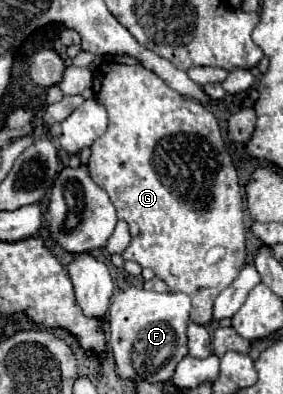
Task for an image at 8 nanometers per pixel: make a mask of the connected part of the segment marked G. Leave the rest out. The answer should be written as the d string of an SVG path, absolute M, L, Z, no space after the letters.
M103 62L101 66L97 66L97 72L93 74L93 92L95 98L107 108L109 114L109 130L97 138L91 144L91 158L89 158L89 174L93 178L93 182L97 186L101 186L115 210L117 210L117 218L125 220L129 224L131 230L131 244L125 250L125 260L135 260L139 262L143 268L151 268L155 272L157 278L161 278L171 292L183 292L189 294L193 308L191 308L191 320L197 324L207 324L211 322L211 312L213 312L213 302L219 296L221 290L225 290L241 272L241 268L245 266L245 224L243 224L243 192L239 186L239 178L235 172L235 166L231 162L231 156L225 148L225 142L221 138L219 132L219 124L215 120L215 116L197 100L193 98L185 98L179 92L171 90L155 72L147 70L143 64L135 64L135 66L125 66L125 64L117 64L117 62Z

